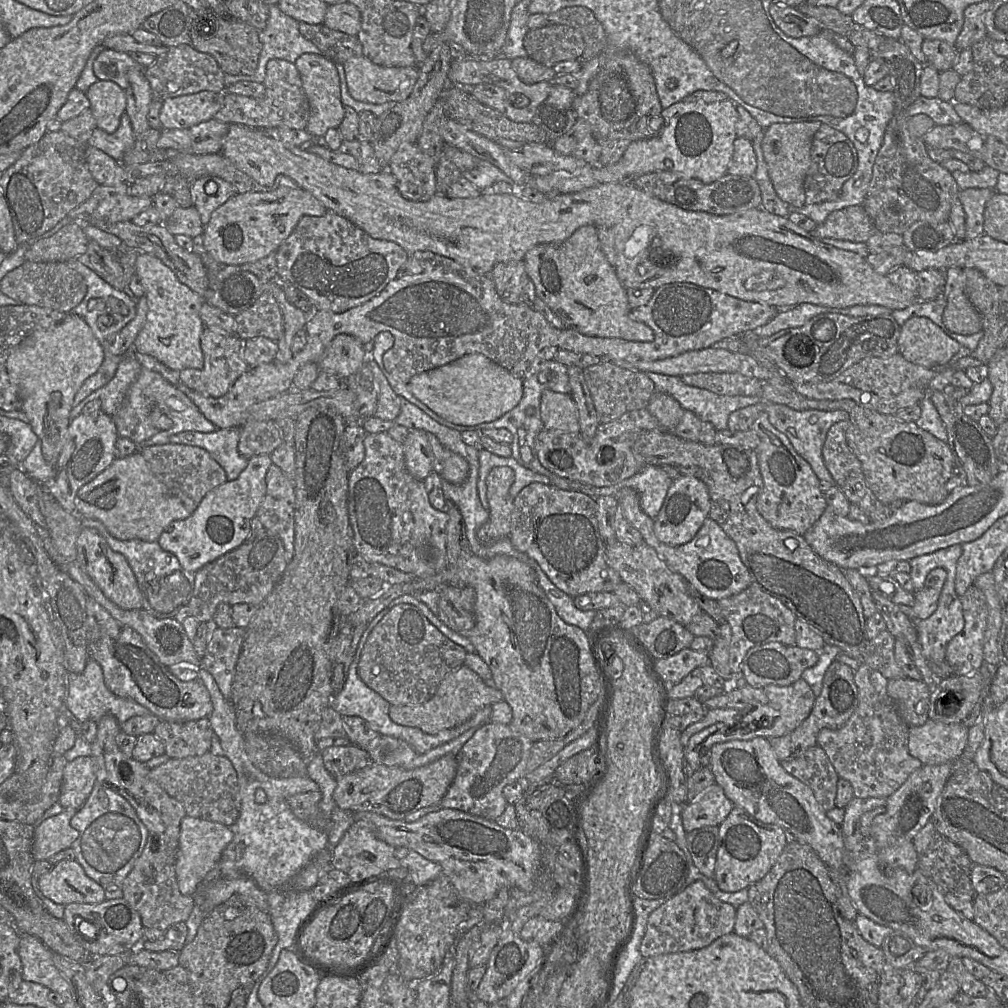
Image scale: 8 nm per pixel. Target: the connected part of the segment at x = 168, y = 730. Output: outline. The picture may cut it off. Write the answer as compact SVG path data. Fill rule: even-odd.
M209 718L189 721L159 720L153 734L163 743L165 755L169 759L201 756L210 751L213 729Z

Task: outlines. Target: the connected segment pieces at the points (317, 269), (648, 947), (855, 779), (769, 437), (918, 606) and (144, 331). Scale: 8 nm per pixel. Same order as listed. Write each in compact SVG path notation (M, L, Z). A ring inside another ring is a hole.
M327 210L323 216L303 216L293 232L279 246L279 248L276 250L277 276L284 281L290 282L299 290L301 290L312 301L315 309L341 313L350 308L361 305L378 295L391 280L398 277L398 270L403 266L408 257L409 254L397 243L393 241L372 238L364 230L357 227L343 216L340 216L331 210Z
M697 880L650 913L640 952L644 958L701 949L719 937L734 932L737 909L719 900Z
M860 662L854 671L854 682L858 688L858 706L855 712L841 728L835 730L823 728L817 735L817 745L825 751L838 776L851 783L854 797L857 798L887 798L904 784L912 772L922 766L921 761L908 751L910 727L901 719L887 693L888 681L879 671Z
M762 412L751 426L759 437L755 453L763 480L757 497L757 510L774 528L804 535L821 517L827 507L822 482L810 464L794 449L788 438L771 425L768 414Z
M943 568L931 570L924 586L914 592L915 602L912 607L902 608L912 620L924 620L930 617L938 606L939 597L946 581L947 573Z
M139 252L134 267L145 292L148 311L132 346L137 352L150 355L173 370L202 368L204 358L200 337L205 326L199 313L204 298L180 282L168 266L151 254Z

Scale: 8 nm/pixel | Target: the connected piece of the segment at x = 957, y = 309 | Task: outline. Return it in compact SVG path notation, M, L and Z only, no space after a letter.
M954 291L945 299L943 323L949 331L960 335L972 335L982 330L982 317L964 291Z

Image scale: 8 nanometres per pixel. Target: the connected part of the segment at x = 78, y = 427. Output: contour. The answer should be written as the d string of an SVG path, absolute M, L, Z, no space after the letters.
M101 410L91 415L81 413L70 422L66 443L57 461L56 475L47 484L42 485L64 510L76 513L75 498L78 490L117 458L117 439L118 434L112 417Z

